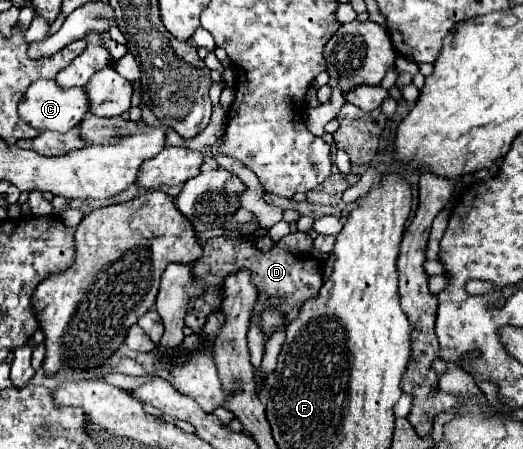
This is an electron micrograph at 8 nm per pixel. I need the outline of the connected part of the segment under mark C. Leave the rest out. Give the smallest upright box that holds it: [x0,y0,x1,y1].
[19,80,89,132]

